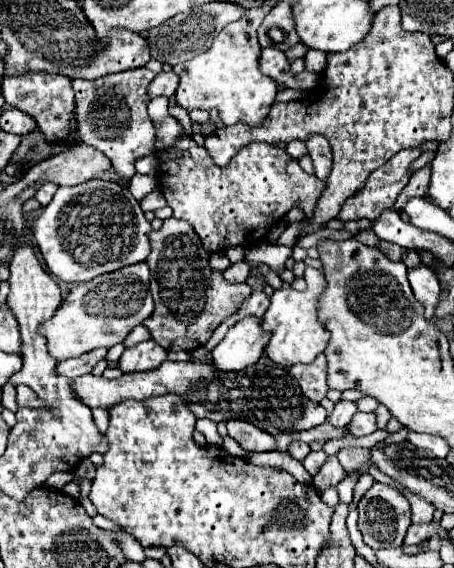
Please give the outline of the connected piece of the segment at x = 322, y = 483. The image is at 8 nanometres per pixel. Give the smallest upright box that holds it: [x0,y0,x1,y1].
[312,456,346,488]

